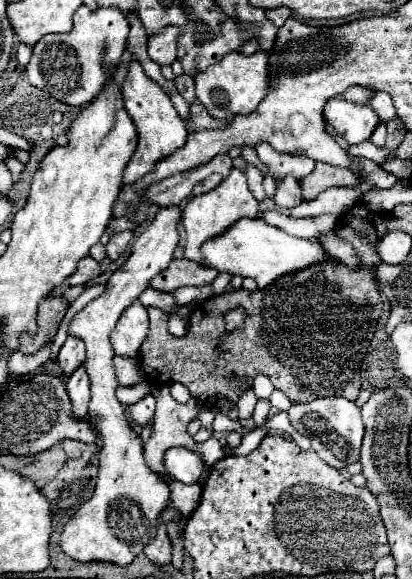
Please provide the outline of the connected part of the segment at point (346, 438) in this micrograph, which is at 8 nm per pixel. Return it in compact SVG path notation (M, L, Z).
M344 397L316 399L310 403L292 405L288 409L292 425L306 437L312 439L312 449L334 469L344 469L360 459L360 445L364 437L364 423L360 417L360 407Z

